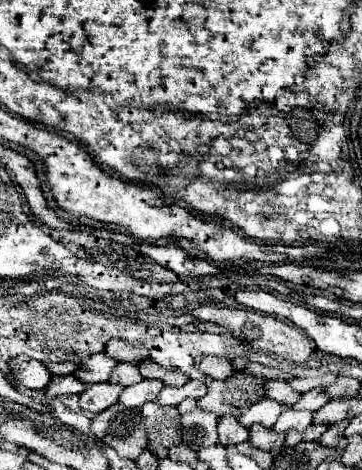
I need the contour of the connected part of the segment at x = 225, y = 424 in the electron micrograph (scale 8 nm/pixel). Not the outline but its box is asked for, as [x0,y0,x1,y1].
[218,416,248,446]

